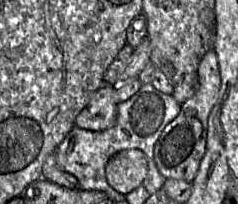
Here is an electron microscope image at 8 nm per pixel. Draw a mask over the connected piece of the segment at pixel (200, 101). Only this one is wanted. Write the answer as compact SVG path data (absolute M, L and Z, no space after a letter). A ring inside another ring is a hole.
M214 50L208 51L197 69L198 88L193 97L181 104L179 115L163 130L154 147L155 162L166 178L192 183L207 148L209 115L218 100L221 89L221 73Z

